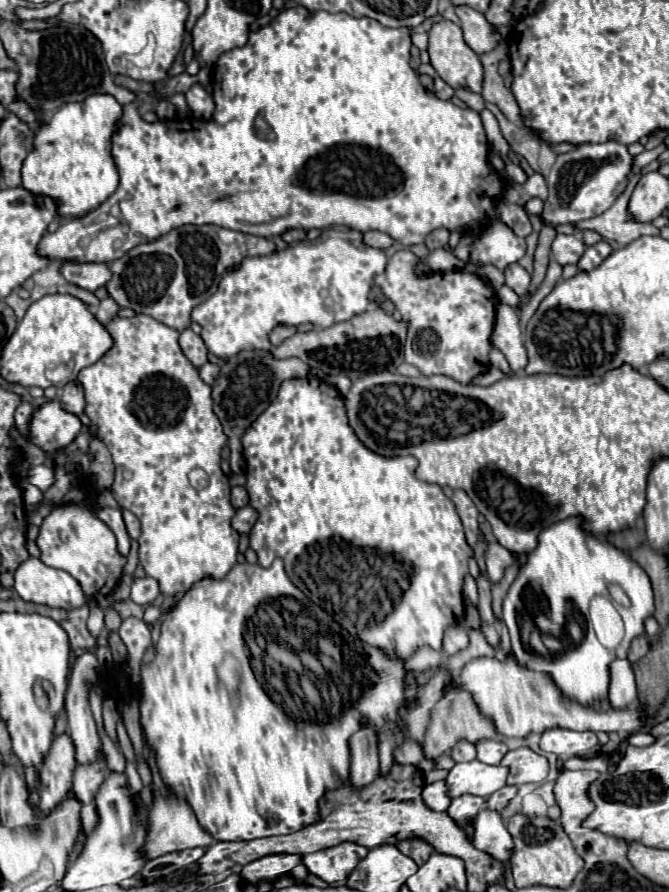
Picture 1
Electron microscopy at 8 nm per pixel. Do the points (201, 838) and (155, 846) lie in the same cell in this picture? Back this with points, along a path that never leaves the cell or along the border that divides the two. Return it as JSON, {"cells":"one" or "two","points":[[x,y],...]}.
{"cells":"one","points":[[174,826]]}

